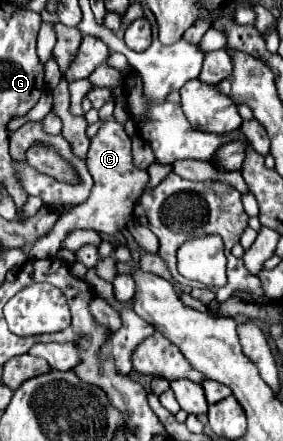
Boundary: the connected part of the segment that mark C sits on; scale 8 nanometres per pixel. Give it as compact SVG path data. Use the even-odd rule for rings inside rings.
M107 102L99 110L99 120L101 120L99 132L91 138L91 146L87 152L87 166L89 166L89 174L93 176L91 194L83 204L77 204L59 216L53 230L47 236L39 238L31 246L31 250L29 250L31 258L53 258L57 254L61 242L65 240L65 236L77 228L79 230L97 230L107 236L123 230L127 220L133 214L133 202L141 196L143 188L149 182L147 170L139 170L133 164L131 138L127 136L125 128L121 124L117 124L113 118L113 102Z

